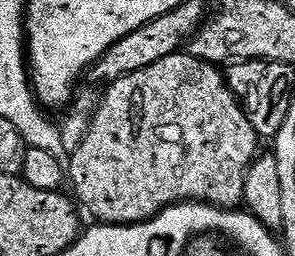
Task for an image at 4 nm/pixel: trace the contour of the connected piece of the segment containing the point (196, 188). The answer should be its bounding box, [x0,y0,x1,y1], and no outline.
[68,53,260,225]

